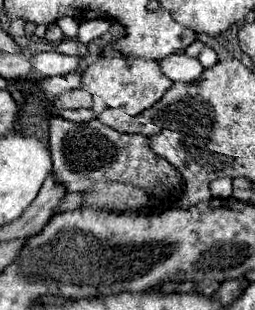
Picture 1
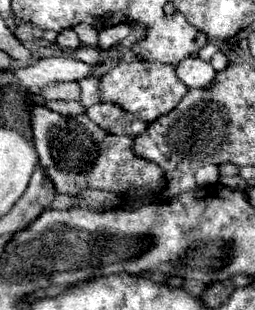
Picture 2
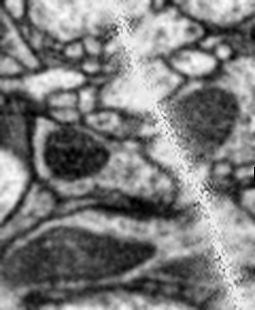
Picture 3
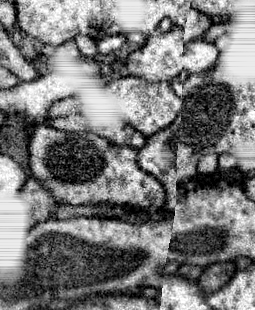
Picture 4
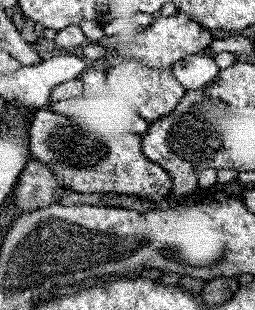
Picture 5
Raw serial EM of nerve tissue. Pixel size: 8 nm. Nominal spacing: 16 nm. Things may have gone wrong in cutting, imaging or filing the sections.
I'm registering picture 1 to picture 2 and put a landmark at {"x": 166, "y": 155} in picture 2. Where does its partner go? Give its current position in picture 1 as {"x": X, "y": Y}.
{"x": 185, "y": 161}

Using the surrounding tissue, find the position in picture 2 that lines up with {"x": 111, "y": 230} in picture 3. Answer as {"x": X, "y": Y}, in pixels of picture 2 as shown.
{"x": 105, "y": 225}

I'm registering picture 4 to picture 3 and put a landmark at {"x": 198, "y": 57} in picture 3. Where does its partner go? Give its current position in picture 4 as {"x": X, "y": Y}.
{"x": 202, "y": 51}

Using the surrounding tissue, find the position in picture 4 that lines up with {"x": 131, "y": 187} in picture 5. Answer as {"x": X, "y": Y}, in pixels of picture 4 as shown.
{"x": 124, "y": 197}

